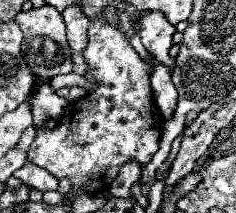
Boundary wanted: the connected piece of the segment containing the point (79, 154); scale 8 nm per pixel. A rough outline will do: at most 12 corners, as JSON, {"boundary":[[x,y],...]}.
{"boundary":[[90,20],[96,90],[28,160],[98,194],[148,164],[164,118],[150,66],[116,26]]}

